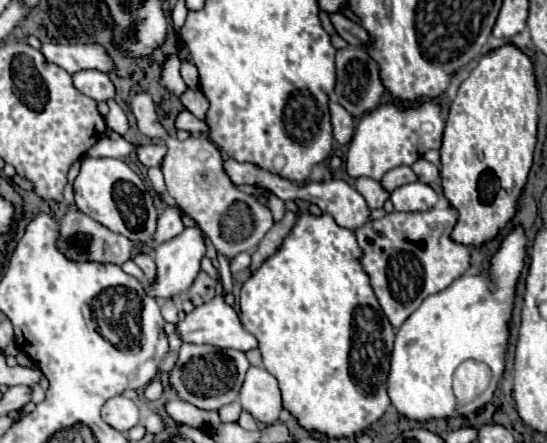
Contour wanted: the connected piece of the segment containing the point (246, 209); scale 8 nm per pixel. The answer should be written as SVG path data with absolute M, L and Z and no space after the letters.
M193 135L185 141L177 137L169 137L167 155L163 159L163 175L169 195L185 209L185 213L199 223L205 235L215 245L217 253L227 257L229 261L243 253L253 251L263 235L273 225L273 215L267 205L263 205L255 195L247 195L235 187L229 179L225 167L225 159L221 149L211 143L205 135Z

